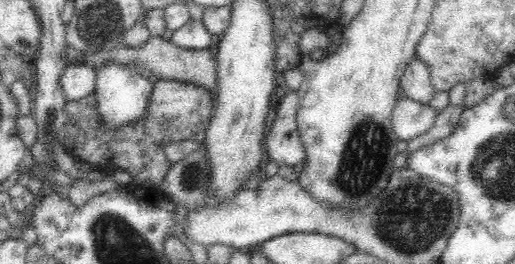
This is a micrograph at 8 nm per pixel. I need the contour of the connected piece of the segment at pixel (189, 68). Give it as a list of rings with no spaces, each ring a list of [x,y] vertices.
[[[148,36],[149,40],[142,46],[131,48],[131,45],[125,43],[110,49],[109,51],[98,51],[85,55],[85,62],[91,67],[99,67],[103,61],[116,61],[123,65],[130,66],[129,63],[135,64],[136,68],[143,69],[155,75],[159,80],[175,80],[187,84],[201,86],[211,92],[212,105],[216,105],[216,59],[209,52],[209,49],[190,50],[175,46],[171,40],[162,39],[161,36]]]

